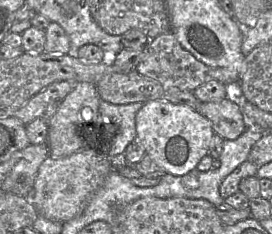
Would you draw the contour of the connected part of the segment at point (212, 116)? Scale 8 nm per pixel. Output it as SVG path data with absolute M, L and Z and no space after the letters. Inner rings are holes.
M227 98L201 103L199 113L212 123L214 133L223 139L235 140L247 129L241 109Z

